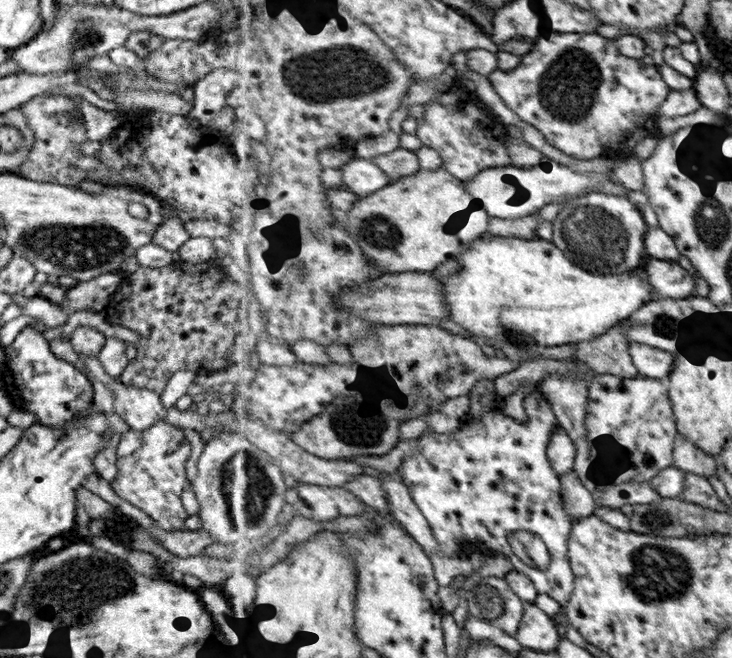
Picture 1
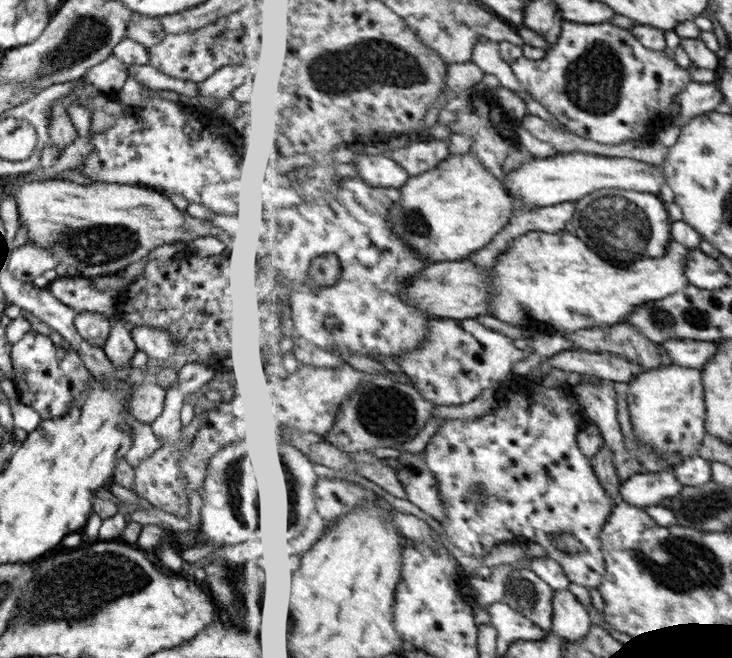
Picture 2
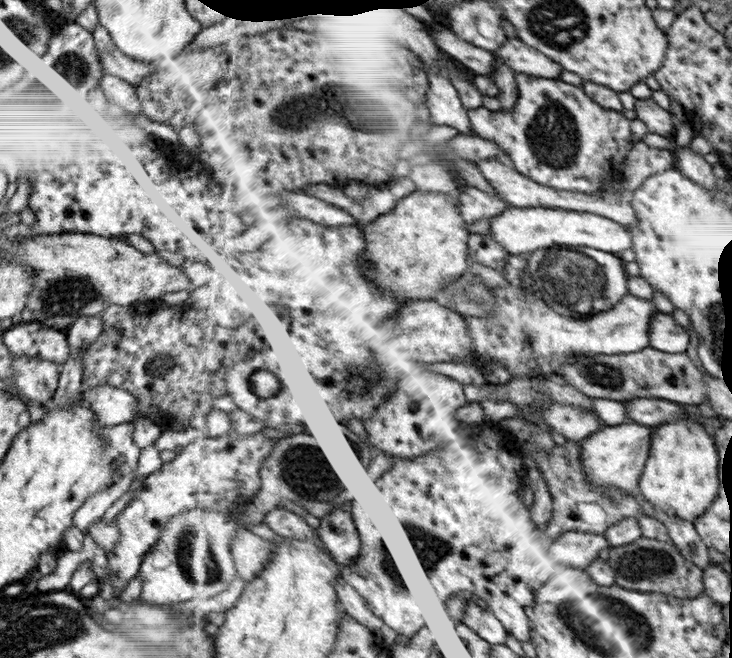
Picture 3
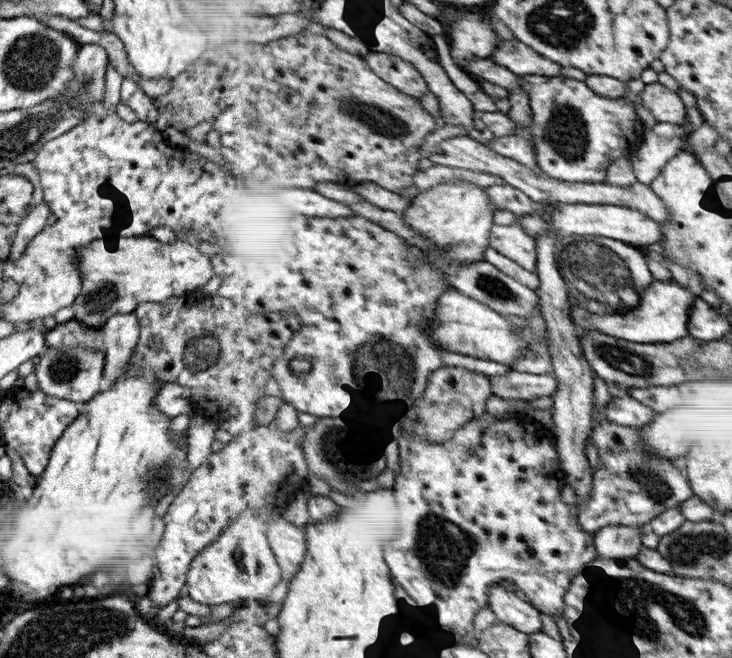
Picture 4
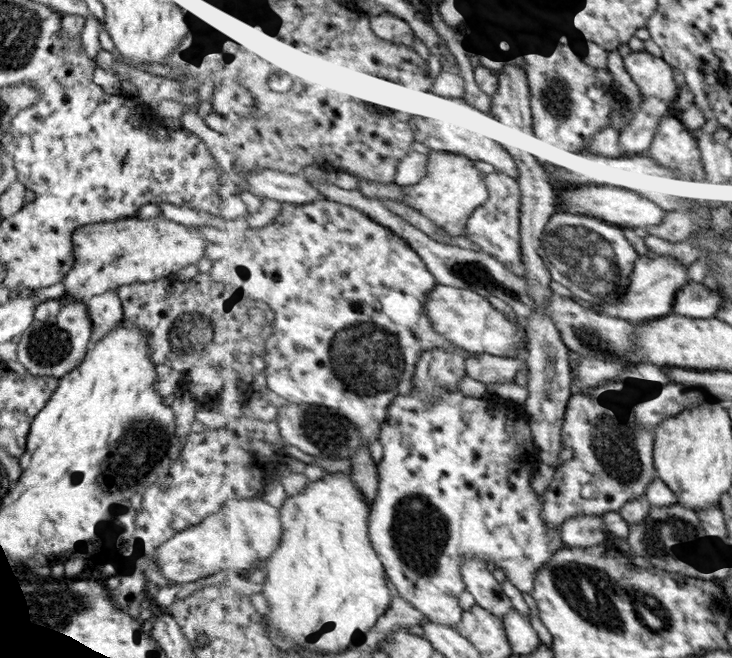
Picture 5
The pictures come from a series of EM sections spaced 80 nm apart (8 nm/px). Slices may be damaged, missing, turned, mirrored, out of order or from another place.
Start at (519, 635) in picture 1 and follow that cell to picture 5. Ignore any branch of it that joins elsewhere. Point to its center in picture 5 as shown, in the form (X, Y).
(524, 638)

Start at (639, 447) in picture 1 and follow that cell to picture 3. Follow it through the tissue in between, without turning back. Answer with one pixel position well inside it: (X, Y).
(615, 458)

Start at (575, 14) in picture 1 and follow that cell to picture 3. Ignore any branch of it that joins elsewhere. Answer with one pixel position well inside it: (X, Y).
(527, 61)

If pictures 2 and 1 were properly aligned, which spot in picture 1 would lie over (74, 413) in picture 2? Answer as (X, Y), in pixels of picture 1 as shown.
(63, 415)

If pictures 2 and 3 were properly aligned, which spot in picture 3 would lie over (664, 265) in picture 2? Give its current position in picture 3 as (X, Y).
(619, 322)

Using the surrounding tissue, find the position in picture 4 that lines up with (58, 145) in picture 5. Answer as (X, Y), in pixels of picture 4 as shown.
(79, 169)

